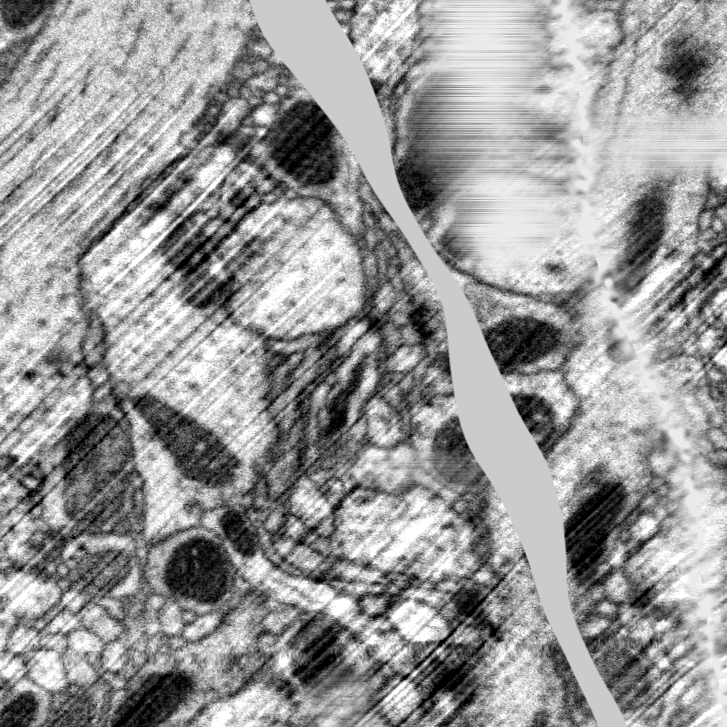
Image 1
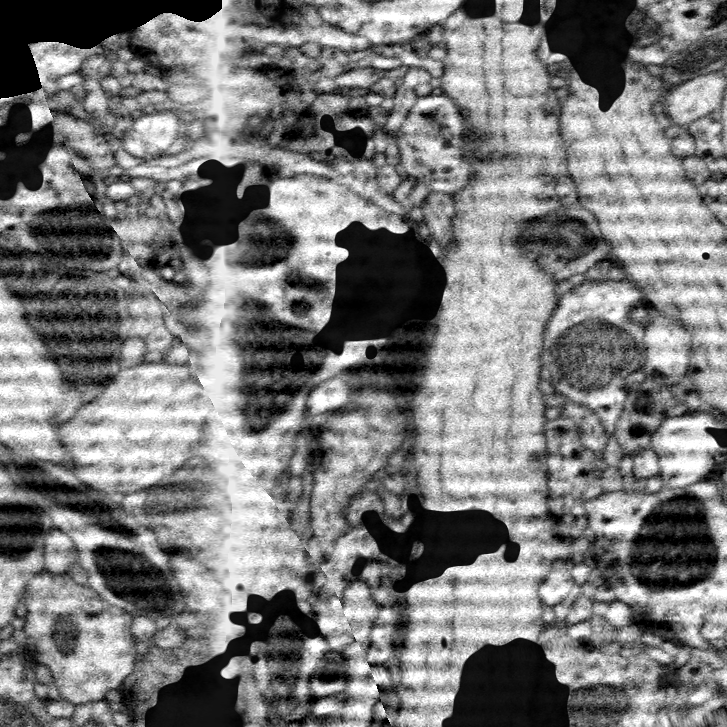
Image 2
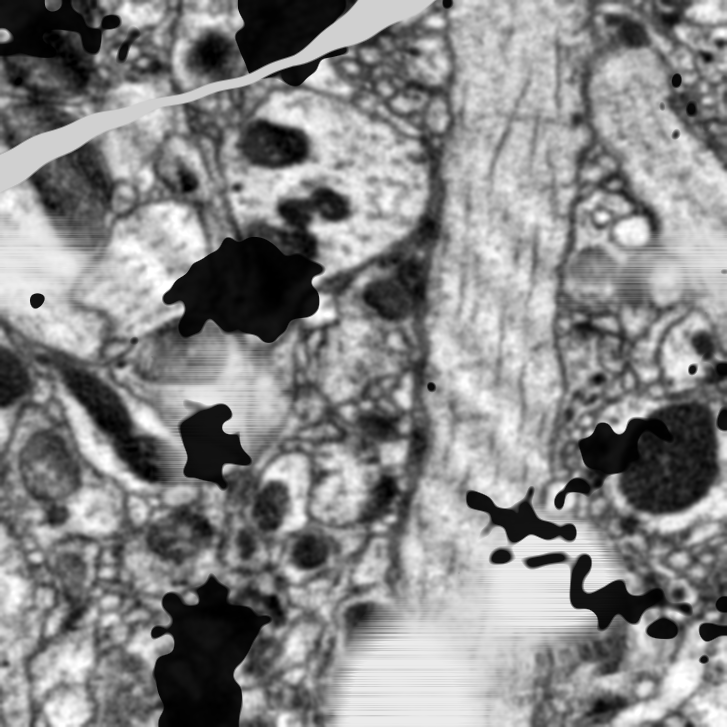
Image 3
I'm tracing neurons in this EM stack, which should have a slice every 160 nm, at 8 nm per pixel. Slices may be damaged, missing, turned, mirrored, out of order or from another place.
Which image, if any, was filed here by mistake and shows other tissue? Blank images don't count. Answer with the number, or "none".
none

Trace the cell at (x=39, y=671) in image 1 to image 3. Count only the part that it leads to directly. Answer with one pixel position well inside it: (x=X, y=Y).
(x=67, y=710)

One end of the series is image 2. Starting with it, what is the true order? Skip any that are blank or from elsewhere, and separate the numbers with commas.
2, 3, 1

